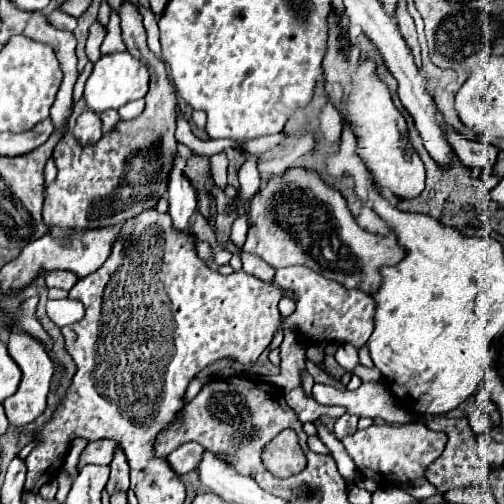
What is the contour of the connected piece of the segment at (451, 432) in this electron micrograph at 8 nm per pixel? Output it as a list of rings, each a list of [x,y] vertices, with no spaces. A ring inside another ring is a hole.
[[[434,418],[434,420],[426,422],[426,426],[430,430],[444,432],[448,436],[448,444],[446,444],[442,456],[436,462],[432,462],[432,466],[428,466],[428,470],[426,470],[426,480],[432,486],[436,486],[438,494],[444,494],[452,488],[466,488],[466,486],[474,486],[474,484],[490,490],[488,476],[484,472],[484,468],[480,466],[480,460],[478,460],[478,454],[476,454],[476,436],[474,436],[474,430],[470,428],[468,420],[466,418],[458,418],[458,420]]]

